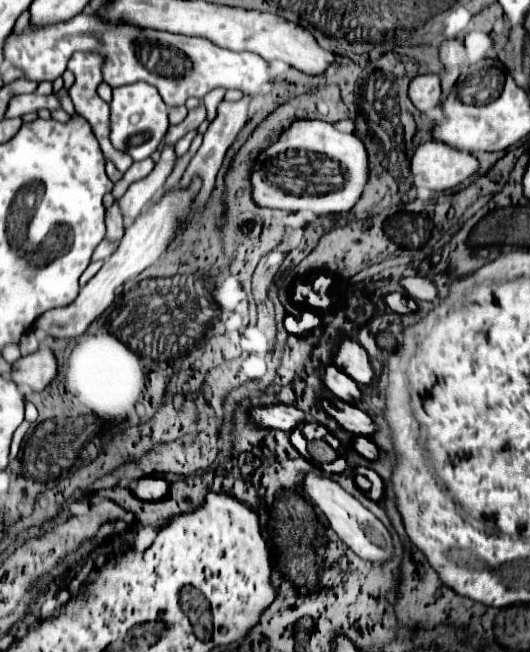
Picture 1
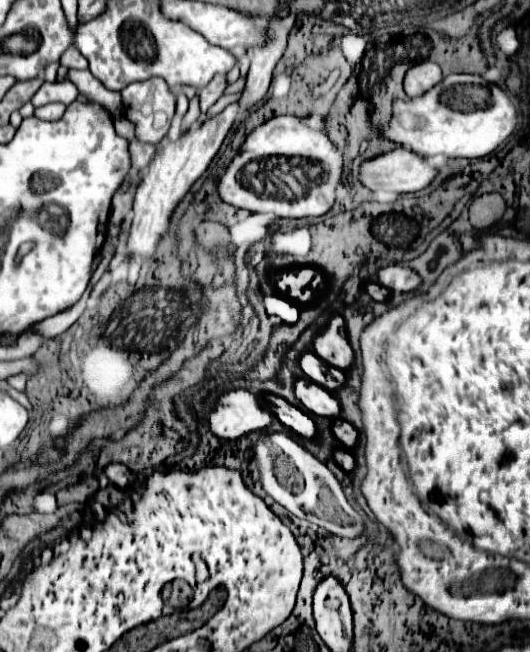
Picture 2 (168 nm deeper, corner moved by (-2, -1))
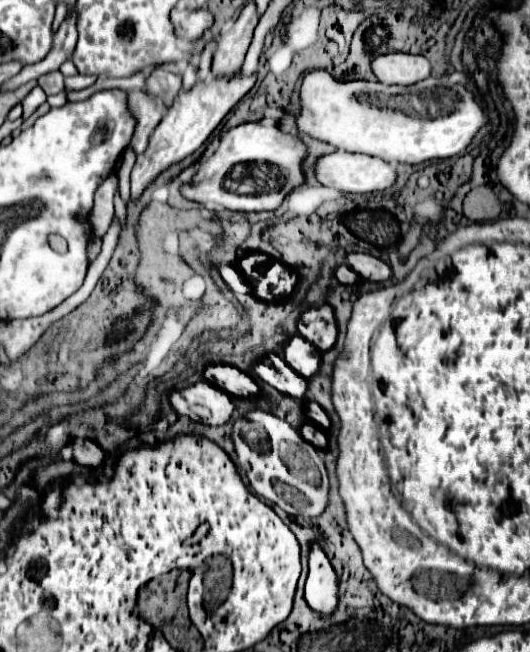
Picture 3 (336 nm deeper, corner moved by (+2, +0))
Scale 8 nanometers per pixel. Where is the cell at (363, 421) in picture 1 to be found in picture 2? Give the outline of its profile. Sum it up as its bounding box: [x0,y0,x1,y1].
[293,377,339,417]

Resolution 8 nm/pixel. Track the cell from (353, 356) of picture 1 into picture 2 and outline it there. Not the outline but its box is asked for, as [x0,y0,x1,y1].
[313,315,353,371]

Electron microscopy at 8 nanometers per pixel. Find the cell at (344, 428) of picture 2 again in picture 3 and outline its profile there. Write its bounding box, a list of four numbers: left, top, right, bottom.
[305,402,331,430]

